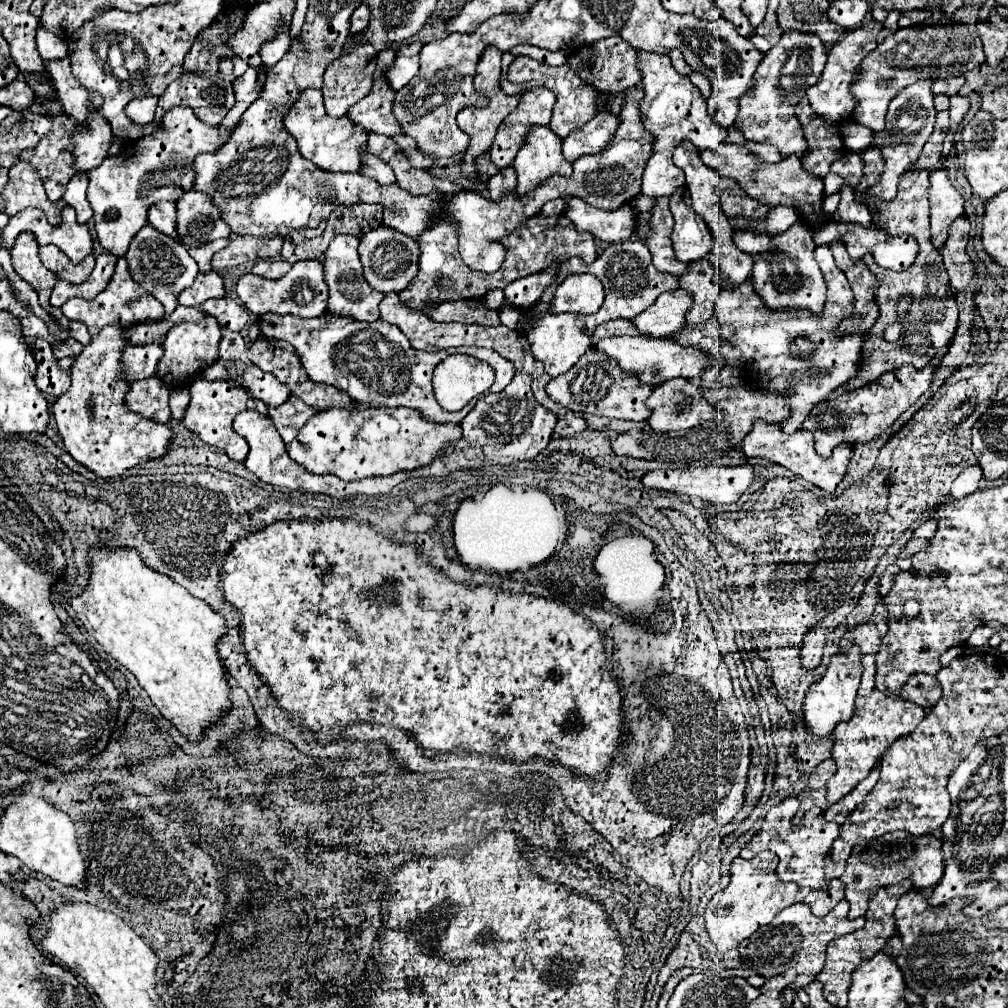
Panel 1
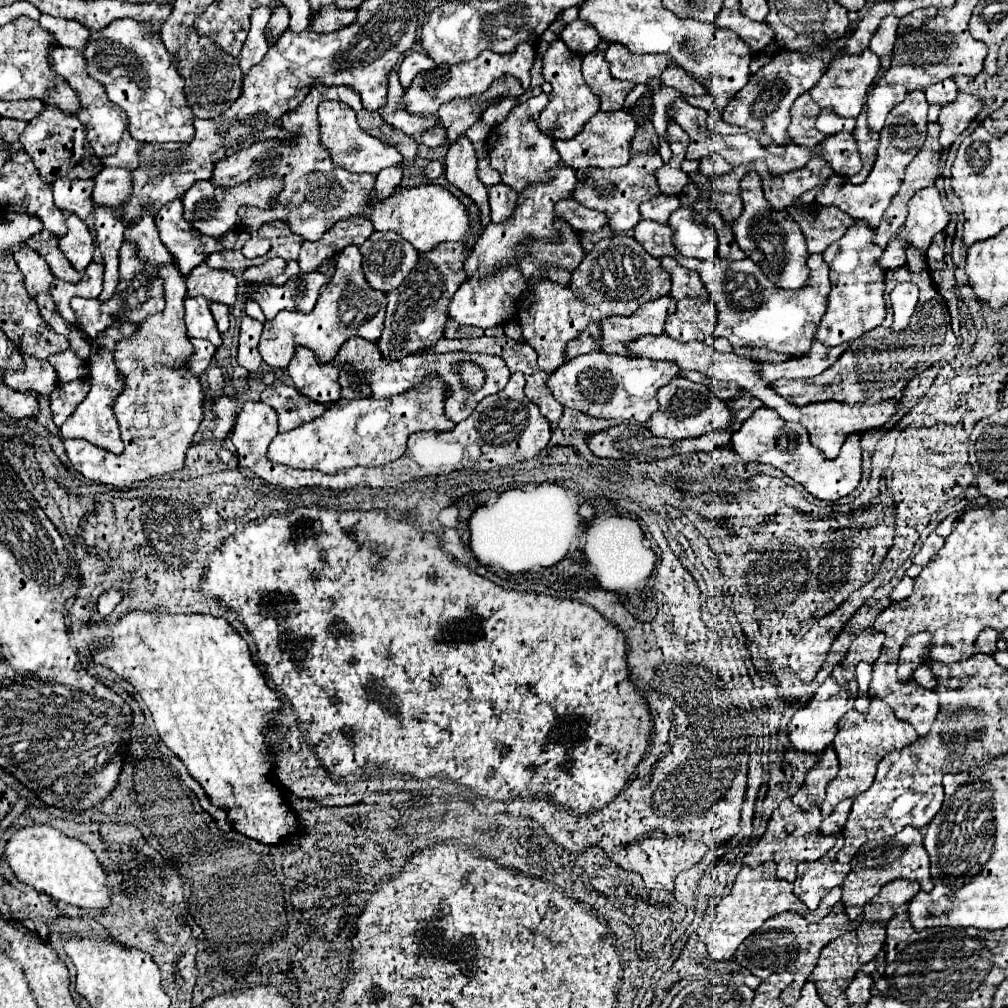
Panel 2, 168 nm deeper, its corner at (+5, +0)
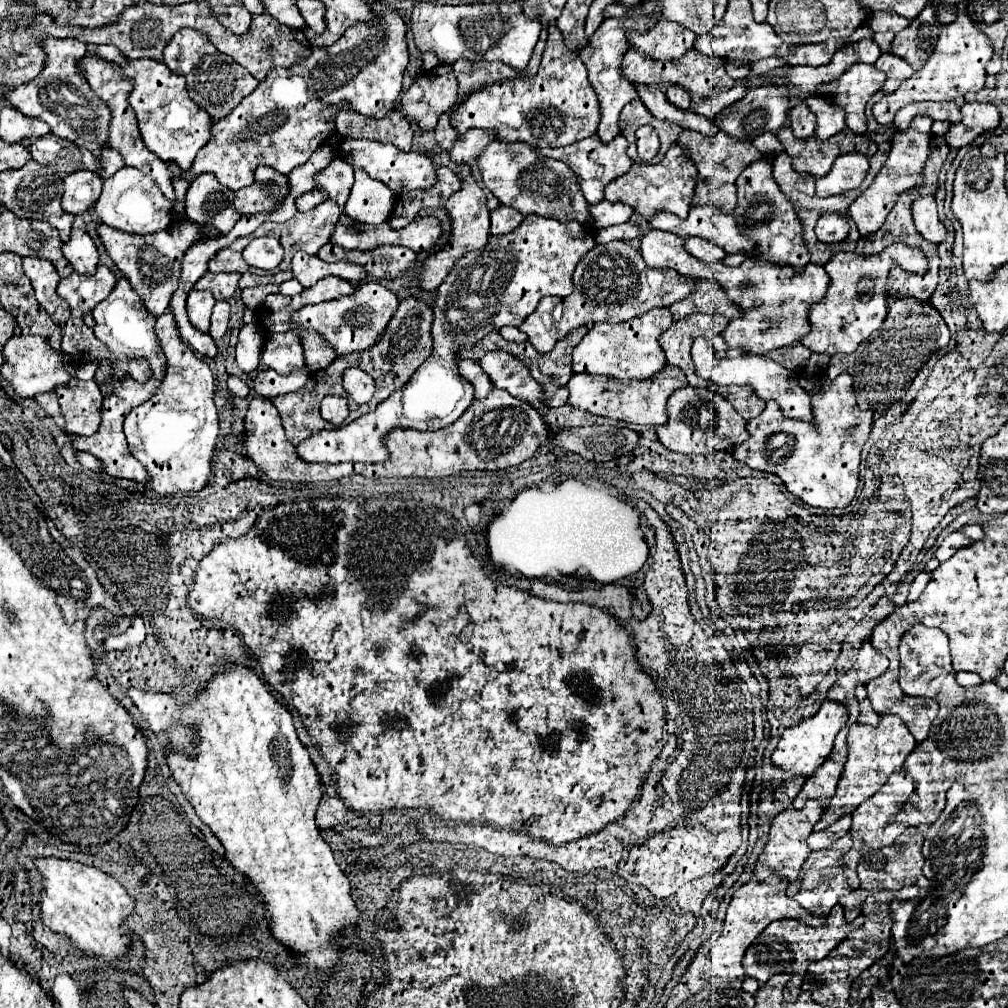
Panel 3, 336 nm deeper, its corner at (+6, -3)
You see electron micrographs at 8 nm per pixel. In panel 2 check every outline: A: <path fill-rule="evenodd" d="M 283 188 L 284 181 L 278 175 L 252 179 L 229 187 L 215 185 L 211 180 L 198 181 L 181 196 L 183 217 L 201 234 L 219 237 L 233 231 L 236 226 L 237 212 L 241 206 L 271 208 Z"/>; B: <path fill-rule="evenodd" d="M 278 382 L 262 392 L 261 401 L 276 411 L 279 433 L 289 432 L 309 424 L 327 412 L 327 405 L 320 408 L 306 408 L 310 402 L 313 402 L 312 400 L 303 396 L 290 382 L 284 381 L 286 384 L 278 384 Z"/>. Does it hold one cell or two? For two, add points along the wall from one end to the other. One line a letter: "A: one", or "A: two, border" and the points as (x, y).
A: one
B: one

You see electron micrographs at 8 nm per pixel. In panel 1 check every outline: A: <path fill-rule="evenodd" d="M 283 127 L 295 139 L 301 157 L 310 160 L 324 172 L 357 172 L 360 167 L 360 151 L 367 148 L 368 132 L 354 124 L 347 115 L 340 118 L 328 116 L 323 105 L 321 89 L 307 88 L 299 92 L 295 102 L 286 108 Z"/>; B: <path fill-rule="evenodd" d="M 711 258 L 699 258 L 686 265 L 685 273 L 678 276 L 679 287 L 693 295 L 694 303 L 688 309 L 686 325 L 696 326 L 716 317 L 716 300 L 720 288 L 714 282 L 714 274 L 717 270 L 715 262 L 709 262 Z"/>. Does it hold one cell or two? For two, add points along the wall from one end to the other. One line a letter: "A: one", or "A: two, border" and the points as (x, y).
A: one
B: one

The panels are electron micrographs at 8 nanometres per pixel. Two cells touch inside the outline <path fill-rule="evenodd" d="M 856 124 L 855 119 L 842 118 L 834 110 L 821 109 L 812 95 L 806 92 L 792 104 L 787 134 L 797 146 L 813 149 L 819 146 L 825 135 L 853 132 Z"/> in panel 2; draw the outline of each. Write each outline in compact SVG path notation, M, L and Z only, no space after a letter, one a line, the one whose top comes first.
M806 92L792 104L791 122L787 134L797 146L813 149L819 146L825 135L815 127L821 108L814 102L812 95Z
M821 109L815 123L817 130L824 135L838 134L838 132L853 132L856 126L856 120L851 118L842 118L834 113L834 110Z

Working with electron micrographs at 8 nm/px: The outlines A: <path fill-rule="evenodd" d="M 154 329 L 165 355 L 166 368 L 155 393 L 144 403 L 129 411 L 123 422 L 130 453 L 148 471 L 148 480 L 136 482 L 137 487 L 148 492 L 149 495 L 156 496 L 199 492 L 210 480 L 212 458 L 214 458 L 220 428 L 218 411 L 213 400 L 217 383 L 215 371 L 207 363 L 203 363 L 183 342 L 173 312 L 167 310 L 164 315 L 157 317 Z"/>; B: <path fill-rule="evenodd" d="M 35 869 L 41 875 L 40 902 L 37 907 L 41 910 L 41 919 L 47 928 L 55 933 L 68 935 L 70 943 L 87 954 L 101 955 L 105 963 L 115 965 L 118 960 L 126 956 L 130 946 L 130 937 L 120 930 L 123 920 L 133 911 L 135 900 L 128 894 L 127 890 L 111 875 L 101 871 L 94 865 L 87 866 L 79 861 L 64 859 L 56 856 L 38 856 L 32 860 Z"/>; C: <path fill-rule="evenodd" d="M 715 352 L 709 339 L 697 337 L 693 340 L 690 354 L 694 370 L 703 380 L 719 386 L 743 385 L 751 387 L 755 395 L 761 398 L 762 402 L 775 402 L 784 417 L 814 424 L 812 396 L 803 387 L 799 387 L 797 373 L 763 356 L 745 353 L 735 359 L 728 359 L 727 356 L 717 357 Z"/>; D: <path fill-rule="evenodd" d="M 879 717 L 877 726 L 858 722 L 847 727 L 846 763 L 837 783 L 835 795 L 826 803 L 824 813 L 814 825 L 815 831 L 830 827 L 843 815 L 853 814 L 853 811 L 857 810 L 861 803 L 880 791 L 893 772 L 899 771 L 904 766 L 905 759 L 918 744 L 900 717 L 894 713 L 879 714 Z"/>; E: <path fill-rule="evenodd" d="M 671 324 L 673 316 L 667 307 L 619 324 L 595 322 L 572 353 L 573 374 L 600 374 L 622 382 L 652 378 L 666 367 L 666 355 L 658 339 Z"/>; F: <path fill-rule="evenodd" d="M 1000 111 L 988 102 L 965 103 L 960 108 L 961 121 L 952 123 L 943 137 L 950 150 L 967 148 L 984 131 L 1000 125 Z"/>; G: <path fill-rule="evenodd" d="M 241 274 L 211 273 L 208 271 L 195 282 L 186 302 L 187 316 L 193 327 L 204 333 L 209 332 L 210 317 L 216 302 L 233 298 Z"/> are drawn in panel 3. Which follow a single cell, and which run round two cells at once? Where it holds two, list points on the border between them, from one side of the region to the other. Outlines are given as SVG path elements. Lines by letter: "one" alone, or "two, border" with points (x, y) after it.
A: one
B: one
C: one
D: one
E: one
F: one
G: two, border (193, 288), (199, 290), (207, 289), (216, 301)

